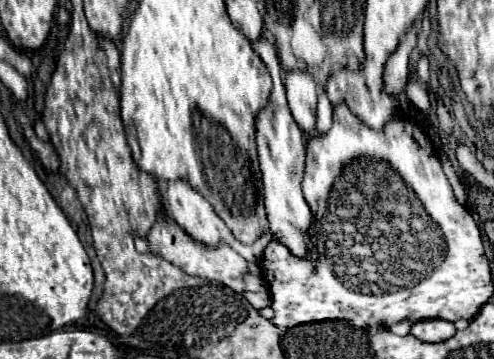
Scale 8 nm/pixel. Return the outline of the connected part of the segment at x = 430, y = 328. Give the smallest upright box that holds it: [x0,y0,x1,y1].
[410,319,456,343]

